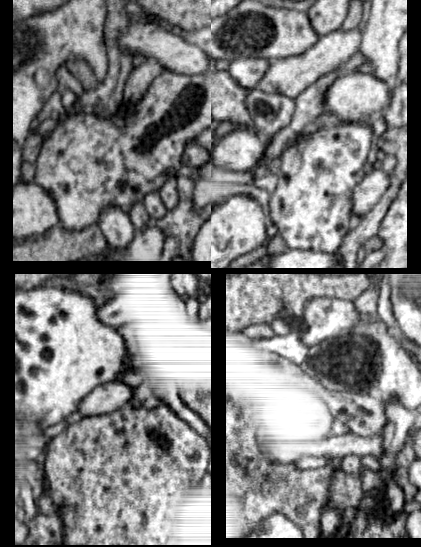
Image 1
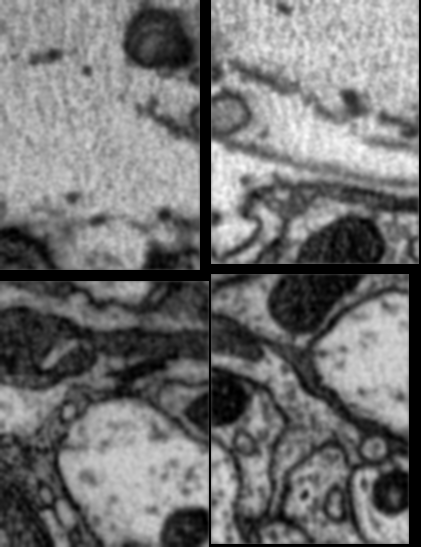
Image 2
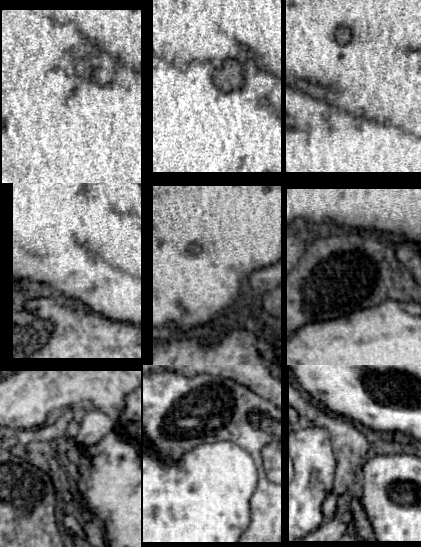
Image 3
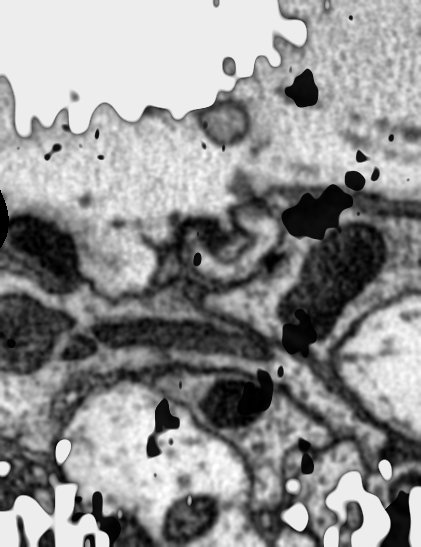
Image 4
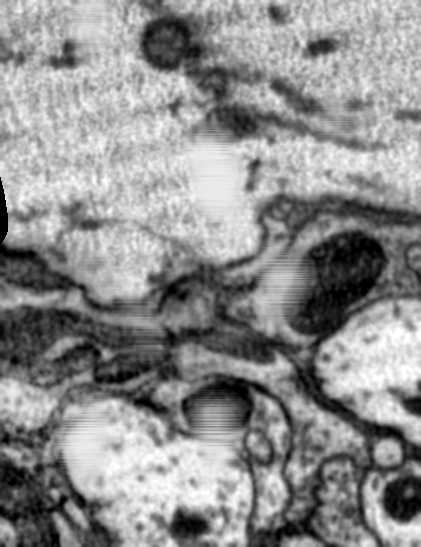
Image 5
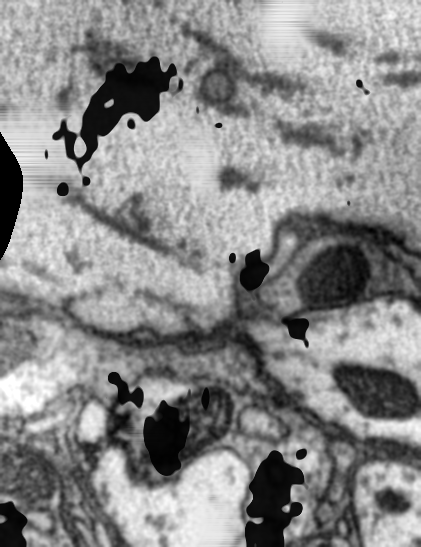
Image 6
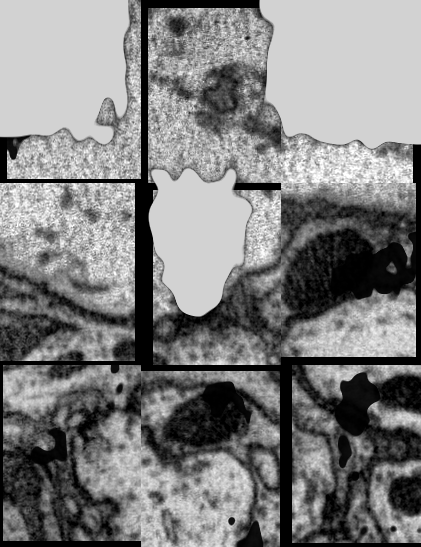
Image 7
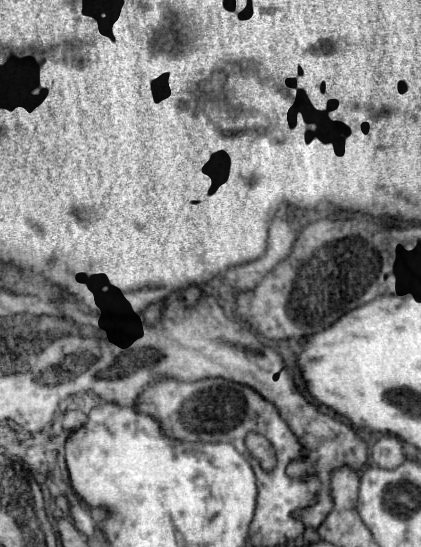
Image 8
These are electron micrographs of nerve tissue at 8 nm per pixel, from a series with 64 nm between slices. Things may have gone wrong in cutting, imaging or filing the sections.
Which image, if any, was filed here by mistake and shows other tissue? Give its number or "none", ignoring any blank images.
1

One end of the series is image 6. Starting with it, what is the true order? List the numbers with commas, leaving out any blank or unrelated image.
6, 3, 7, 8, 5, 2, 4

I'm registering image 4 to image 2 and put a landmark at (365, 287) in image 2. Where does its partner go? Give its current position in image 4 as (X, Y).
(378, 291)

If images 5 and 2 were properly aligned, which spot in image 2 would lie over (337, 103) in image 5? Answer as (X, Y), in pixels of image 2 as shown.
(334, 93)

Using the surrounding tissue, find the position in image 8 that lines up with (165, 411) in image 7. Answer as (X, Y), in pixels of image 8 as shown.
(166, 405)

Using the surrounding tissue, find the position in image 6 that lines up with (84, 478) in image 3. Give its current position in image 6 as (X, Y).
(84, 472)

